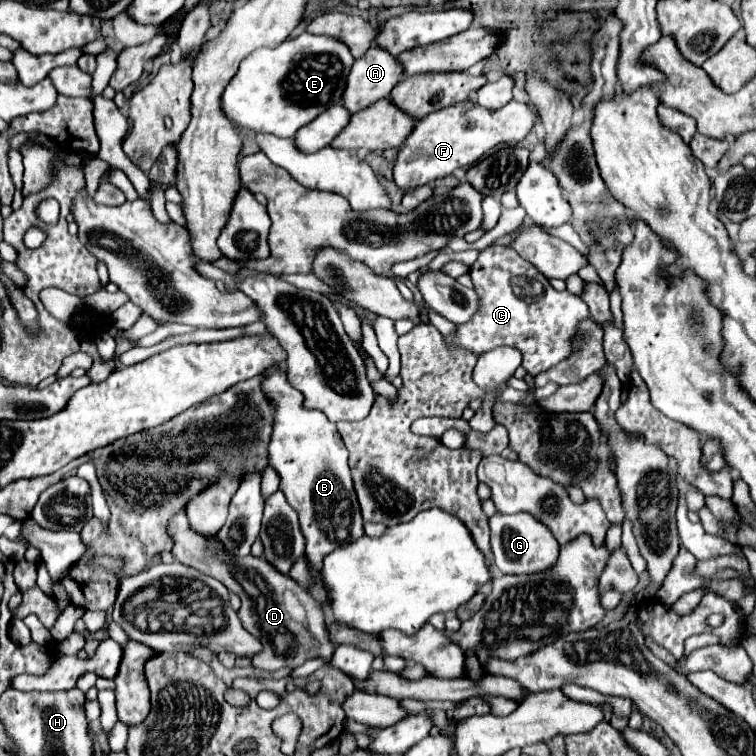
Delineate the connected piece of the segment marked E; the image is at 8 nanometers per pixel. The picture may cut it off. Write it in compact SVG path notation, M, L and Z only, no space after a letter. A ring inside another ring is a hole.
M302 33L276 47L262 47L250 53L222 95L222 109L238 129L292 137L322 111L342 101L344 73L348 77L354 57L346 43L328 37Z

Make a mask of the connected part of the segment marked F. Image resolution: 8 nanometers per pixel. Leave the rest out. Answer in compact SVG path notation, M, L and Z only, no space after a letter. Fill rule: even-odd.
M502 77L496 83L484 85L476 93L476 99L474 99L476 103L462 101L458 105L446 107L444 111L436 111L420 119L412 135L400 147L398 159L394 163L396 185L402 189L414 189L414 187L426 185L430 181L452 175L458 167L470 167L472 163L478 163L486 151L490 151L500 143L504 145L520 143L532 131L536 121L540 121L540 115L532 103L526 105L526 103L510 101L512 89L514 89L514 79Z

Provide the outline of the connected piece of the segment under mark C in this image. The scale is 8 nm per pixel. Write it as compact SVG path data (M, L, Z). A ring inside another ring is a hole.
M500 245L488 247L478 255L476 263L470 267L470 277L474 283L474 291L478 293L480 309L474 313L470 321L458 325L454 335L444 337L446 343L450 343L450 347L466 349L476 355L482 355L502 345L516 347L522 353L522 367L534 377L550 369L552 365L560 363L572 353L570 337L574 337L578 321L590 315L586 303L580 297L570 295L568 291L556 291L536 267L524 261L514 249ZM514 277L536 279L546 287L546 293L538 301L526 303L518 299L512 291L510 283Z

